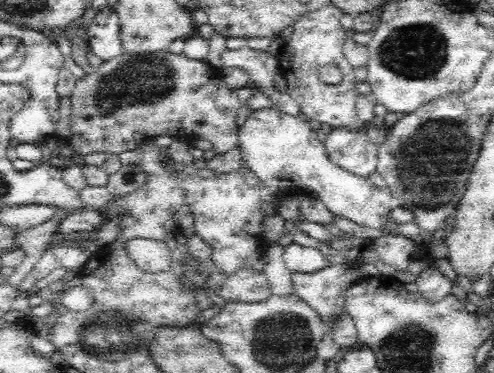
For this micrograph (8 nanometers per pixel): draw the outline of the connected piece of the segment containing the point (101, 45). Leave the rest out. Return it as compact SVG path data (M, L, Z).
M105 6L96 14L86 31L90 49L103 62L123 54L119 37L119 20L114 7Z

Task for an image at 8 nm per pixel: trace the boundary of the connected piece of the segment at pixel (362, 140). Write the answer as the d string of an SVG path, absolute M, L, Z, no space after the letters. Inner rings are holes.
M334 127L323 145L332 164L346 172L366 177L377 167L377 145L368 139L365 130Z

